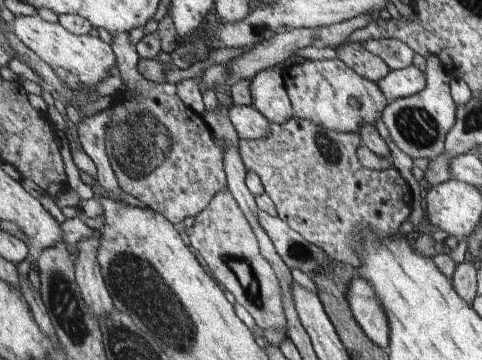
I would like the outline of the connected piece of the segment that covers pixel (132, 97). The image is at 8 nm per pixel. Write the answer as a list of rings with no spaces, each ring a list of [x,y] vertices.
[[[114,33],[111,34],[111,46],[114,48],[115,57],[117,60],[117,67],[119,68],[122,78],[128,83],[128,89],[119,93],[120,100],[113,105],[114,114],[112,118],[108,119],[106,127],[106,144],[105,149],[109,156],[110,164],[112,165],[113,171],[115,172],[119,187],[122,191],[132,194],[134,198],[138,198],[142,204],[146,207],[158,211],[163,214],[172,223],[182,224],[184,218],[195,217],[198,213],[202,212],[211,204],[215,198],[215,194],[220,192],[224,187],[227,186],[227,175],[223,167],[223,145],[219,142],[219,139],[215,138],[213,132],[210,132],[204,121],[200,116],[196,116],[196,112],[184,105],[178,94],[176,93],[176,83],[157,83],[146,80],[137,69],[137,62],[139,61],[139,54],[136,50],[136,45],[130,39],[130,33]]]

